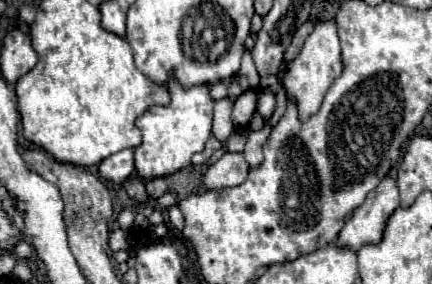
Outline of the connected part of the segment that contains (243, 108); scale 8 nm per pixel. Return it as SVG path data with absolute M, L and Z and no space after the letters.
M246 90L242 92L232 108L232 122L236 128L246 128L256 112L256 100L258 100L258 90Z

